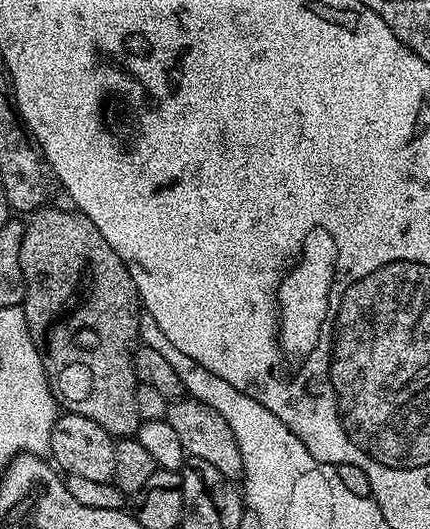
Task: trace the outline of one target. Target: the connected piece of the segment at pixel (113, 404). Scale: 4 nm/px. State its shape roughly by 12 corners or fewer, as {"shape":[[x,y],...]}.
{"shape":[[72,207],[28,213],[23,307],[53,397],[143,423],[127,266]]}

